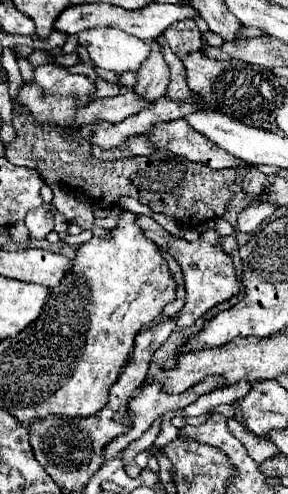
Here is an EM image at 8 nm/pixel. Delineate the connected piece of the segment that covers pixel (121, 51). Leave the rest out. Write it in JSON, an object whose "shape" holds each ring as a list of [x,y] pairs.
{"shape":[[[92,28],[78,32],[78,42],[86,48],[94,66],[122,74],[126,70],[136,72],[150,54],[148,42],[128,36],[118,28]]]}

